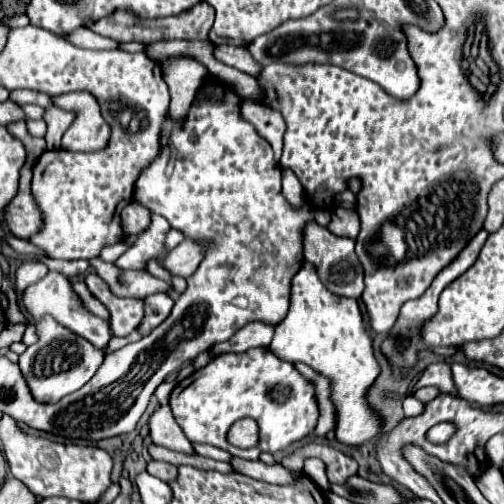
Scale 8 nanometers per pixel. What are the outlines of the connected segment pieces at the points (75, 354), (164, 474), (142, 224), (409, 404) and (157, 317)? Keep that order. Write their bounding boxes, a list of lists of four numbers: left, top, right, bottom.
[[19,316,105,402],[147,460,177,482],[121,202,149,236],[403,396,425,416],[105,294,173,354]]

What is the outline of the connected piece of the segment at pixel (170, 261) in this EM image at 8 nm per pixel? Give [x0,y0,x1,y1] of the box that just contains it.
[161,240,203,278]

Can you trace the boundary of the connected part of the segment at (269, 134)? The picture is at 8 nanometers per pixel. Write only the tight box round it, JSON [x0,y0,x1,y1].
[241,100,285,160]

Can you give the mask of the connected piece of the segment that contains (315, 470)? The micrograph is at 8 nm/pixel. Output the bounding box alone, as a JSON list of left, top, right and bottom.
[305,458,329,490]

